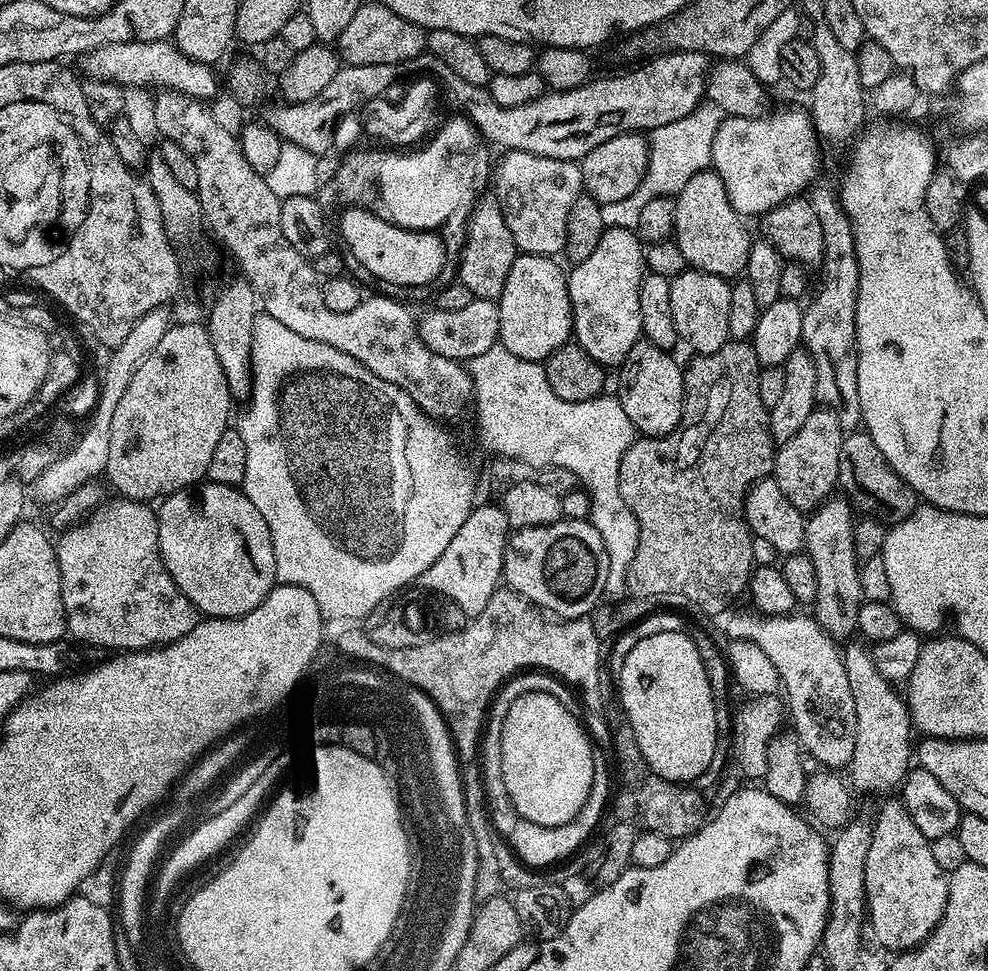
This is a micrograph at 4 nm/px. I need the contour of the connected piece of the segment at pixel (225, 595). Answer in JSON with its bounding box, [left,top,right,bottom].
[158,482,276,618]

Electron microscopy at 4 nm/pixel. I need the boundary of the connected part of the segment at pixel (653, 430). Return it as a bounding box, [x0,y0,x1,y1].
[618,342,684,436]

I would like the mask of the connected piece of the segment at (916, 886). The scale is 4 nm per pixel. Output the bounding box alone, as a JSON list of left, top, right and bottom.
[864,799,948,953]

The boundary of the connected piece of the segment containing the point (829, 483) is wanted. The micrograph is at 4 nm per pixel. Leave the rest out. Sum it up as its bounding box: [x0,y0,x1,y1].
[772,408,844,512]

